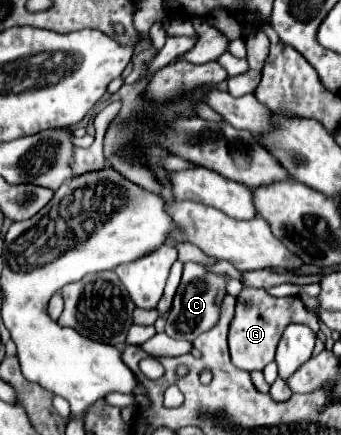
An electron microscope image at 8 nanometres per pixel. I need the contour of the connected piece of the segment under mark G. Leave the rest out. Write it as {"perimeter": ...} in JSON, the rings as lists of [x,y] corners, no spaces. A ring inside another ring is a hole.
{"perimeter":[[[242,289],[228,335],[232,363],[244,371],[264,369],[270,361],[274,361],[282,331],[290,323],[308,323],[312,331],[320,329],[318,319],[304,307],[298,297],[272,297],[264,289]]]}

